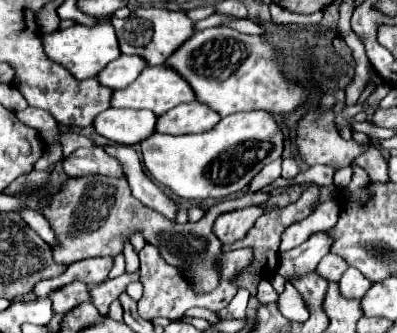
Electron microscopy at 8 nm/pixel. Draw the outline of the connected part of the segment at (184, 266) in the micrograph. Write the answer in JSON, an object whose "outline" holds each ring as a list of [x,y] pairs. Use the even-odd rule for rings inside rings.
{"outline":[[[89,174],[81,178],[67,178],[67,182],[61,186],[59,192],[51,192],[39,200],[39,208],[57,236],[57,244],[51,246],[55,264],[69,266],[71,262],[97,258],[97,256],[115,258],[123,252],[125,240],[129,240],[135,232],[139,232],[147,244],[153,244],[159,250],[159,254],[167,264],[179,268],[179,274],[193,286],[197,294],[207,294],[215,290],[221,280],[219,274],[221,242],[215,238],[215,234],[211,234],[215,218],[223,212],[231,212],[235,208],[245,208],[261,202],[265,202],[263,192],[243,194],[239,198],[227,198],[215,204],[213,208],[209,208],[199,222],[177,224],[177,222],[167,222],[161,214],[155,214],[155,210],[149,210],[139,200],[135,200],[127,184],[127,178]],[[95,244],[99,244],[99,250],[95,250]]]}

